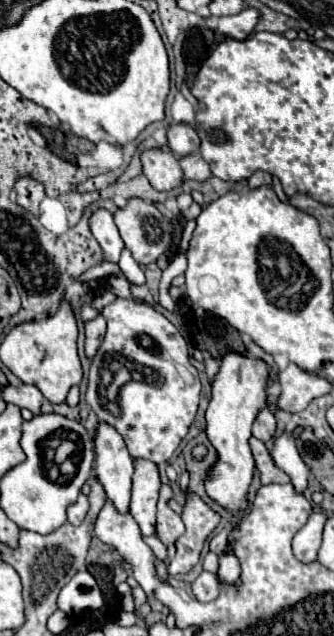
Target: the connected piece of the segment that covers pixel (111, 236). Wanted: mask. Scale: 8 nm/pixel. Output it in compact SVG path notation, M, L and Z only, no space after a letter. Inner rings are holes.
M99 209L99 211L95 211L91 215L89 225L91 225L93 237L99 241L101 249L103 249L103 261L117 263L125 243L123 243L119 231L117 231L113 215L109 211L105 211L105 209Z

